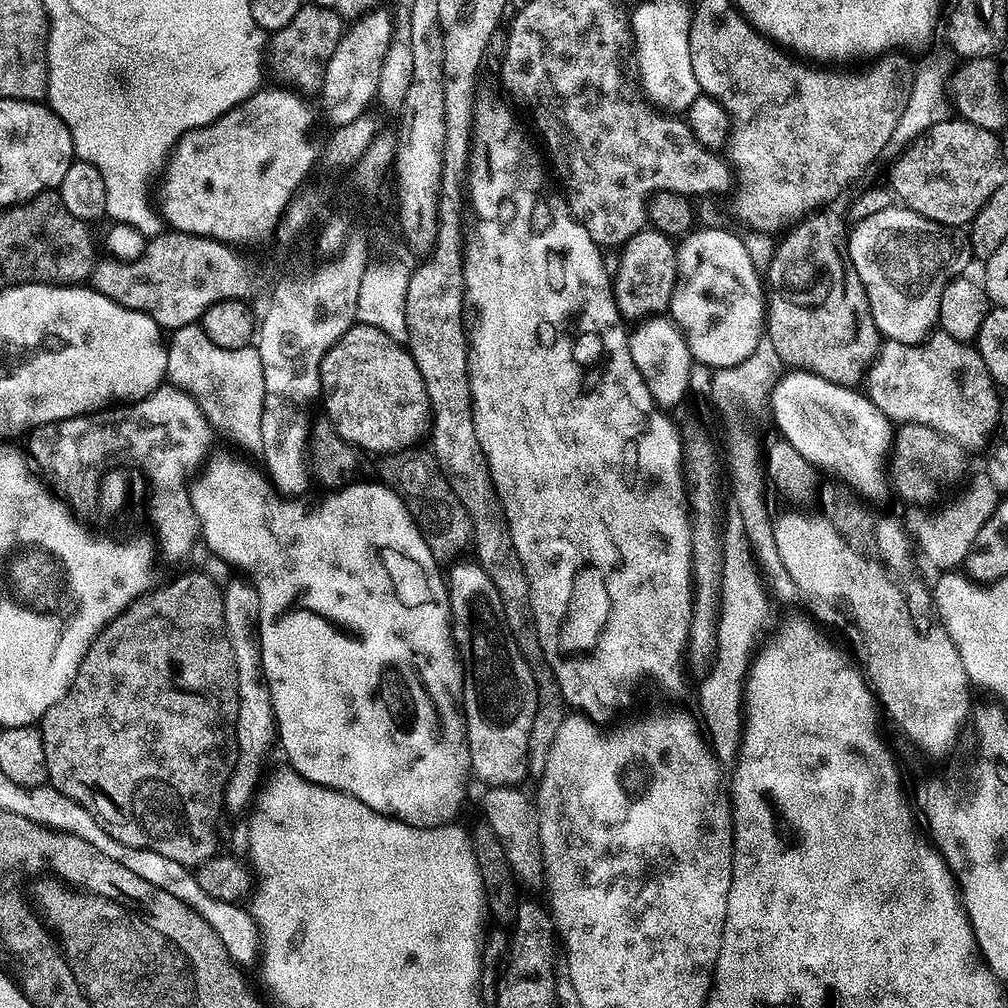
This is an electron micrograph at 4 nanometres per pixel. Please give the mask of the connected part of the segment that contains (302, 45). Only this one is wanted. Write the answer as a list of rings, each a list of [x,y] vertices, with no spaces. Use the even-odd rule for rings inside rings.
[[[319,2],[305,3],[286,26],[270,36],[270,68],[281,76],[283,83],[295,86],[303,93],[319,93],[324,87],[326,66],[344,36],[345,17],[332,8],[323,8]]]

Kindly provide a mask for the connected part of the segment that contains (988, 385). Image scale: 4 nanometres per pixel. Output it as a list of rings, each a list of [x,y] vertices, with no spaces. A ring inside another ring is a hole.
[[[936,330],[919,344],[903,344],[897,340],[884,340],[875,360],[868,367],[866,384],[868,382],[867,399],[878,406],[880,416],[897,425],[921,424],[938,430],[943,436],[949,436],[958,442],[965,450],[980,448],[984,444],[984,435],[997,427],[1001,419],[1002,400],[996,397],[998,391],[992,376],[986,370],[986,362],[982,362],[979,352],[971,343],[956,340],[942,330]]]

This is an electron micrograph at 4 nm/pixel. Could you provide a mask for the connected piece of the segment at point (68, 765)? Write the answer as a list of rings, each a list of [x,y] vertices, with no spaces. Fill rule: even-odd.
[[[82,672],[80,680],[74,680],[71,686],[46,710],[46,714],[38,722],[42,734],[42,746],[46,750],[46,770],[48,784],[56,788],[66,798],[78,802],[90,815],[104,827],[118,842],[131,848],[149,848],[154,854],[162,854],[162,858],[174,858],[182,866],[196,870],[200,865],[212,860],[221,851],[220,848],[220,811],[225,811],[224,792],[227,790],[228,779],[237,764],[236,723],[239,716],[238,674],[220,674],[220,680],[152,680],[140,682],[144,686],[136,686],[130,678],[146,678],[144,674],[132,672]]]

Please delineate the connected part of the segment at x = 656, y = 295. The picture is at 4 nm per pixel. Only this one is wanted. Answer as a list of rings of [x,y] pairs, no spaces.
[[[651,226],[645,227],[643,232],[624,244],[619,256],[620,265],[616,272],[614,268],[612,290],[621,317],[625,321],[636,322],[641,318],[667,313],[676,285],[676,244],[673,237],[657,232]]]

